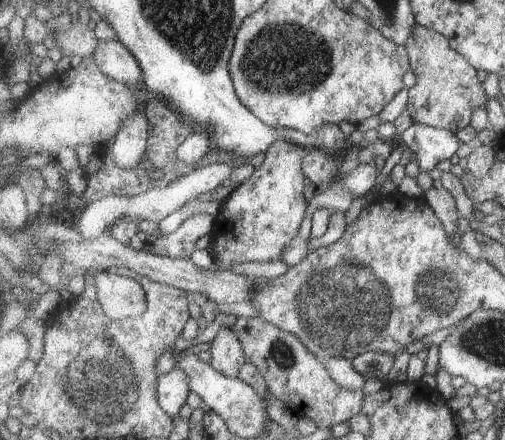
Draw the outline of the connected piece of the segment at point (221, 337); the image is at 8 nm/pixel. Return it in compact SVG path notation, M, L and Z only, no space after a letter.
M221 327L219 334L210 343L210 352L209 362L228 377L237 377L248 362L243 345L233 328Z

